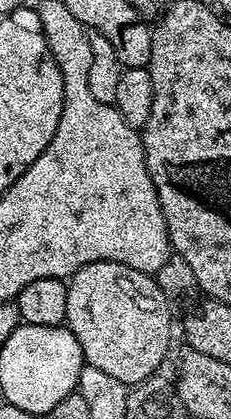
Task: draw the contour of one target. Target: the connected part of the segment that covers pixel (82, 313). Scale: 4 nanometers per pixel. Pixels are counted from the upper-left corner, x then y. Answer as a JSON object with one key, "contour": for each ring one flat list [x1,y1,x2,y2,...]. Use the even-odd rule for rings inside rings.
{"contour":[[94,262,93,264,82,266,78,272,71,275,67,282,67,321,65,325,67,329,73,332,73,336,77,336,77,344,81,344,83,361,86,365,98,368,100,372,105,372,108,376,114,376,116,380,121,380,130,388,152,377,158,371,155,369,167,358,167,349,171,346,171,310,167,307,167,303,169,303,168,296,164,294,152,275,141,272,137,268,129,268,125,264]]}

